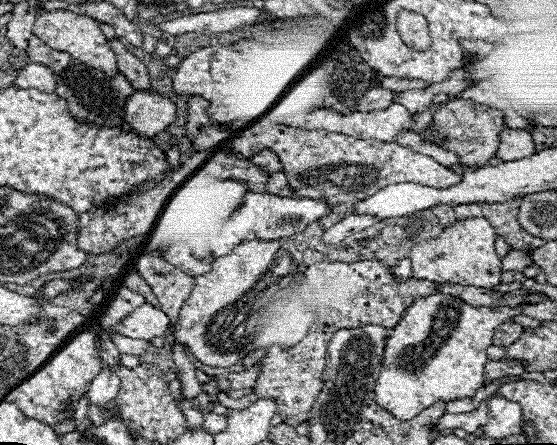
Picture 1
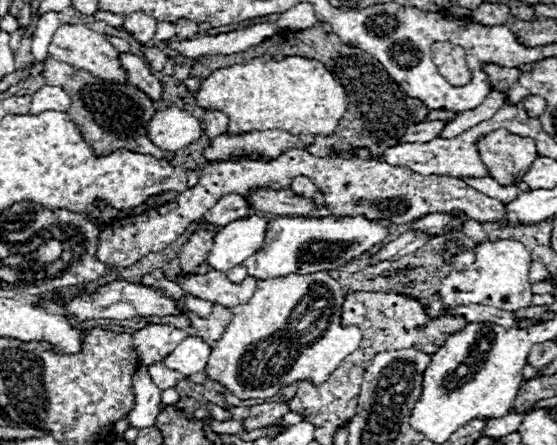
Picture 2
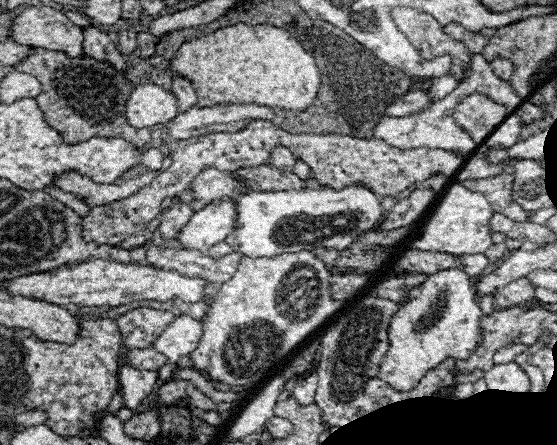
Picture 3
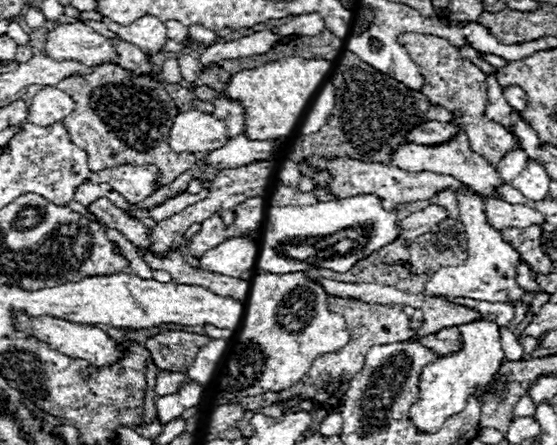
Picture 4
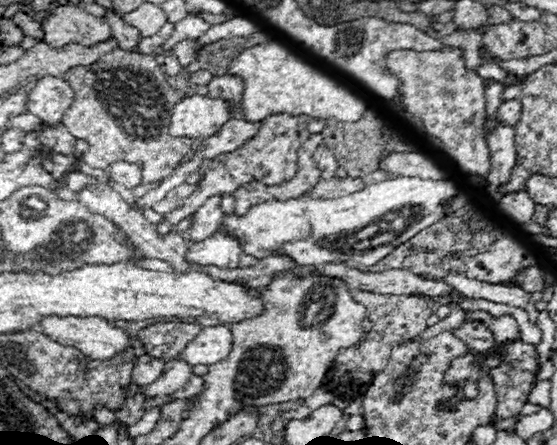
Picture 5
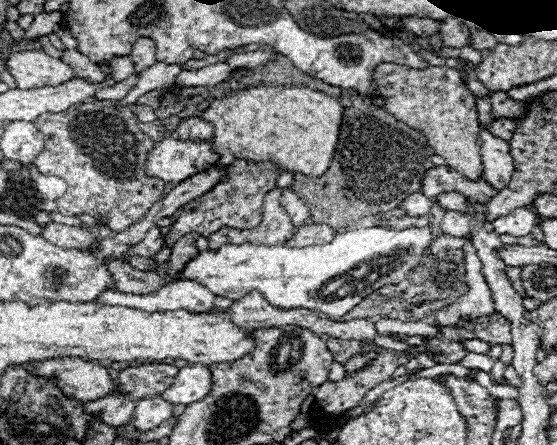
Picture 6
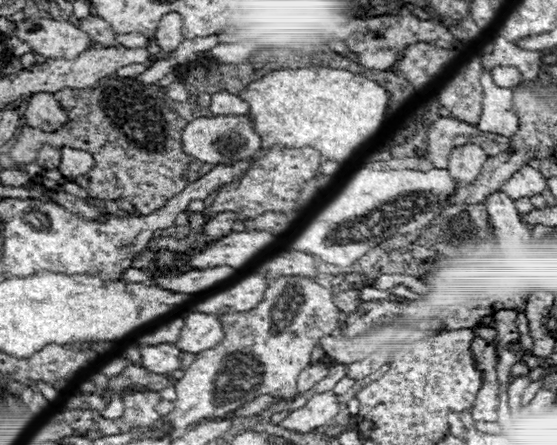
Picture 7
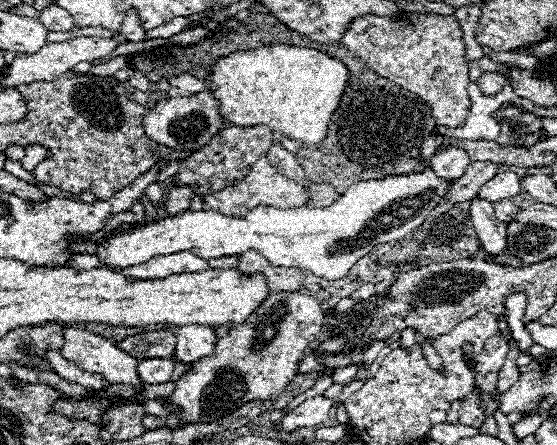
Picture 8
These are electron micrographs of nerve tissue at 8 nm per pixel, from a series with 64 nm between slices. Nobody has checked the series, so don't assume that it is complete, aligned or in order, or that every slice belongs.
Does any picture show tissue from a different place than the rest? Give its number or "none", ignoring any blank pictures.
none

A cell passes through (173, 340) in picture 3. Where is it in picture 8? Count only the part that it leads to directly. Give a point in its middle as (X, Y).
(192, 343)

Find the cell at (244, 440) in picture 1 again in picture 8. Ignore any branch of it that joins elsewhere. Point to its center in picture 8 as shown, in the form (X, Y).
(317, 410)

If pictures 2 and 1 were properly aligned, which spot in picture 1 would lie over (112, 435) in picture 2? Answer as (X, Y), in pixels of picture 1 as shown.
(76, 404)

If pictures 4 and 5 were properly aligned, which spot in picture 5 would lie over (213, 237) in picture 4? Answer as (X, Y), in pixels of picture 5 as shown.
(210, 227)

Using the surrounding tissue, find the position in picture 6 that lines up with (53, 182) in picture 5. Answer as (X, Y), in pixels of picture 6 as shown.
(28, 223)

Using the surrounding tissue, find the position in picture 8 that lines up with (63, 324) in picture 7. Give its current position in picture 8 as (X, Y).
(23, 310)

